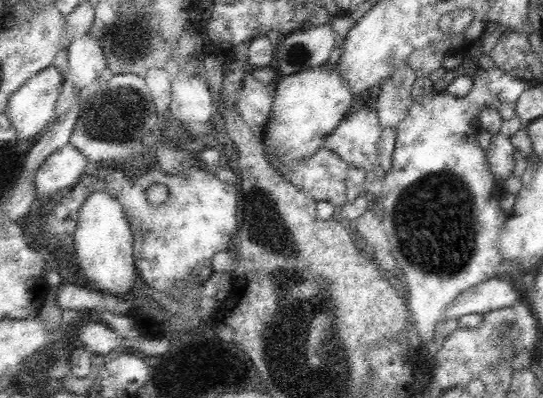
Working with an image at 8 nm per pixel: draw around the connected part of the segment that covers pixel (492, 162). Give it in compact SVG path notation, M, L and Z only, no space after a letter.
M494 135L491 144L484 150L489 167L496 178L507 179L515 171L515 148L509 138L503 135Z

